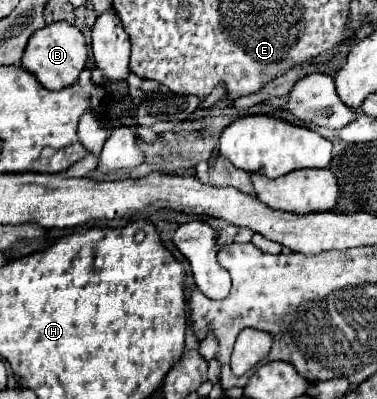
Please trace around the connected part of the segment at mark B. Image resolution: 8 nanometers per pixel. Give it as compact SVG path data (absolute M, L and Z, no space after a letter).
M58 21L38 29L28 39L28 45L22 55L22 67L28 69L46 89L58 91L62 87L76 83L80 71L86 65L86 59L88 59L88 45L82 31L74 25L68 25L66 21Z

